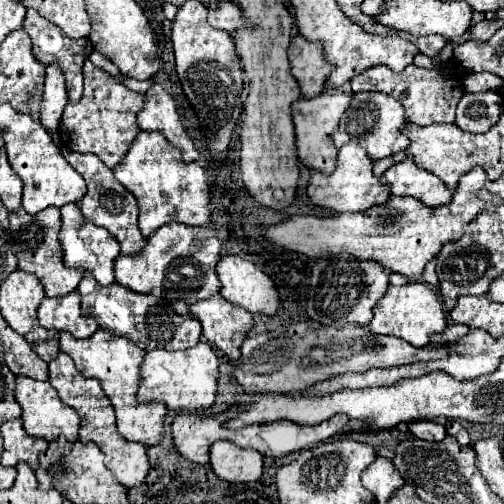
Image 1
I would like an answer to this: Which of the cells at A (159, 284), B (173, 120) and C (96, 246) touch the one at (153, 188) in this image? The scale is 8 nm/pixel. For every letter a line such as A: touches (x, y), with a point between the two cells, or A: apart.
A: touches (177, 222)
B: touches (170, 144)
C: apart

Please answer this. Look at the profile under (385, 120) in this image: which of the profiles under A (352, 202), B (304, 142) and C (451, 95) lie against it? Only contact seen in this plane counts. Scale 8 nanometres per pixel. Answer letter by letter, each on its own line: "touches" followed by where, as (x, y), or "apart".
A: touches (361, 146)
B: touches (339, 123)
C: touches (388, 95)

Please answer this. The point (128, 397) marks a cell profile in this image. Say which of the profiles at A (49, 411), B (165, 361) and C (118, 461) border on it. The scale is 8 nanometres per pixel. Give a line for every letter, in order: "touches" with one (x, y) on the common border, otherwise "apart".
A: apart
B: touches (138, 388)
C: touches (105, 396)

